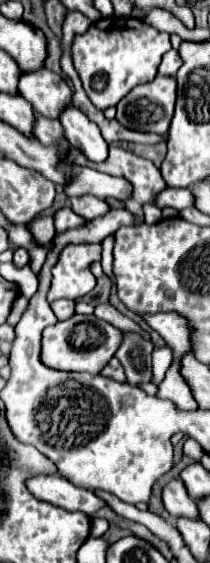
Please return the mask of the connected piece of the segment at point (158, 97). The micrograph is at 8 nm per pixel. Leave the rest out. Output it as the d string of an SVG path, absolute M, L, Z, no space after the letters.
M157 76L153 82L133 88L117 104L117 120L139 132L167 134L175 106L175 78Z

